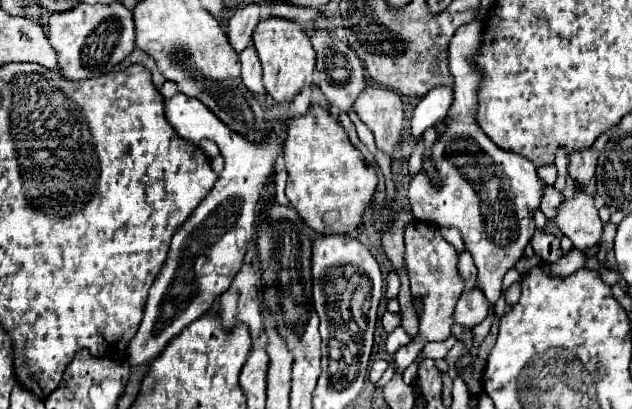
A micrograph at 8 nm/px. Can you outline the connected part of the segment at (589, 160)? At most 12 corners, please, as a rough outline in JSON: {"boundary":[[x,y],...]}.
{"boundary":[[594,146],[570,154],[568,172],[586,186],[596,172],[598,152]]}

